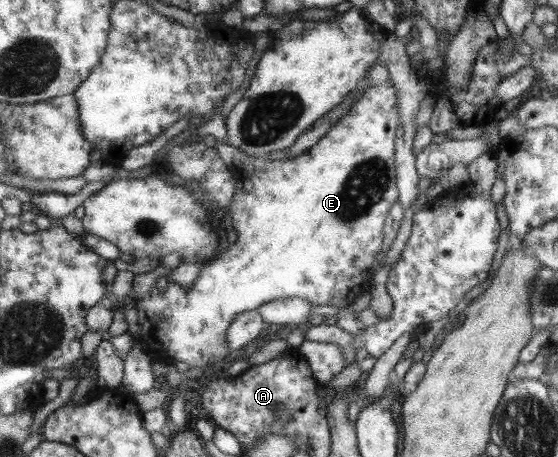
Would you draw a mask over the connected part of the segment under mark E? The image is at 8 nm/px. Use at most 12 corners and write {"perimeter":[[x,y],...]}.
{"perimeter":[[390,78],[233,171],[237,241],[135,300],[165,365],[272,300],[350,307],[399,197]]}

